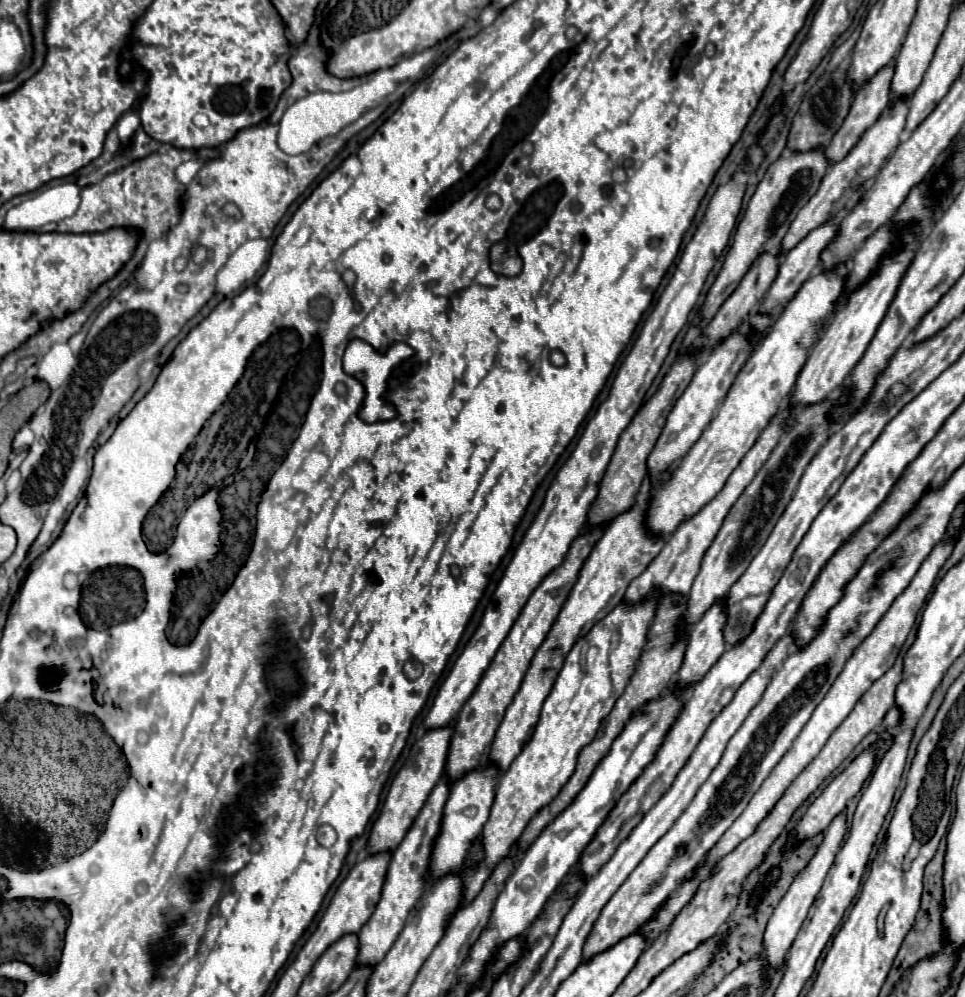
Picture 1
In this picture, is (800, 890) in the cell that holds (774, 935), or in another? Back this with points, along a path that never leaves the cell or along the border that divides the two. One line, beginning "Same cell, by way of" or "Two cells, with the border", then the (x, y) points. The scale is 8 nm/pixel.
Same cell, by way of (791, 913)

